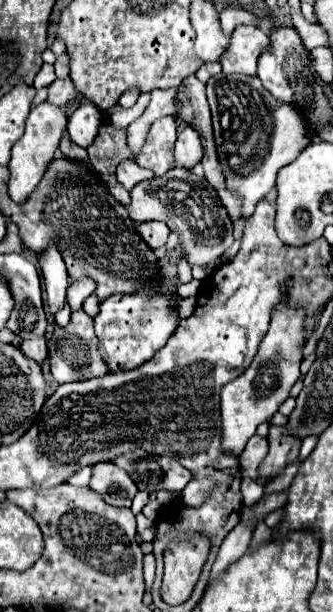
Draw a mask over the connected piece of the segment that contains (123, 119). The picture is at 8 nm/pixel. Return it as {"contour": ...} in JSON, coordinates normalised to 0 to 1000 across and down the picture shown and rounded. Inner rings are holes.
{"contour":[[[423,152],[417,165],[393,178],[369,178],[369,175],[345,172],[339,178],[321,181],[321,194],[339,198],[339,204],[351,204],[363,211],[363,208],[399,201],[411,191],[423,191],[435,181],[435,172],[447,172],[447,152]]]}

